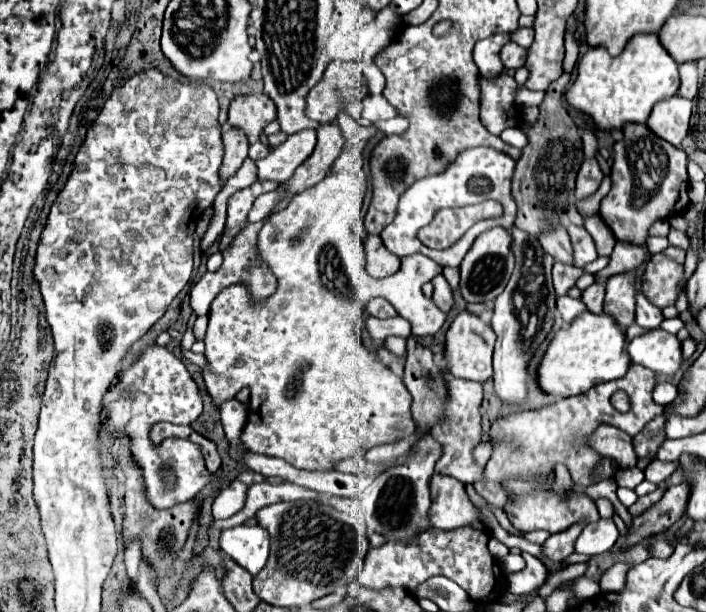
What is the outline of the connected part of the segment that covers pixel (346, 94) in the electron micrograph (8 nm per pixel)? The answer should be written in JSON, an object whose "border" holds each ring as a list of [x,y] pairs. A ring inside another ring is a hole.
{"border":[[[331,62],[323,80],[307,94],[305,114],[317,122],[329,122],[357,98],[363,100],[369,94],[367,80],[355,62]]]}

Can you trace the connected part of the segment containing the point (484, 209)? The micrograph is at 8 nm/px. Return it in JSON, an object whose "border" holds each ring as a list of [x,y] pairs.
{"border":[[[481,202],[477,206],[466,206],[464,210],[439,209],[433,222],[419,230],[419,240],[429,248],[449,248],[455,244],[475,222],[485,218],[497,218],[503,214],[499,202]]]}

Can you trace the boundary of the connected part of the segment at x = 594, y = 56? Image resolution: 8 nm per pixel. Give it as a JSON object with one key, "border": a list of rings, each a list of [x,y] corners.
{"border":[[[637,34],[637,36],[633,36],[629,40],[629,44],[625,46],[625,50],[617,58],[611,58],[605,48],[589,48],[577,64],[579,74],[577,74],[575,82],[567,88],[565,102],[569,104],[569,108],[587,116],[587,120],[593,122],[593,126],[597,130],[607,130],[607,132],[623,130],[623,126],[629,124],[629,122],[645,124],[653,104],[657,104],[657,102],[661,102],[661,100],[665,100],[665,98],[669,98],[677,92],[677,88],[679,88],[677,68],[679,68],[679,64],[667,54],[665,48],[661,48],[657,34]]]}

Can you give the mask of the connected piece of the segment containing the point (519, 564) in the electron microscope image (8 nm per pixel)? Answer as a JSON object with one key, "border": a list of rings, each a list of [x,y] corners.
{"border":[[[507,554],[503,560],[501,560],[501,566],[503,566],[503,570],[507,572],[507,574],[511,574],[511,572],[517,572],[517,570],[523,570],[525,568],[525,560],[523,560],[523,556],[521,554]]]}

